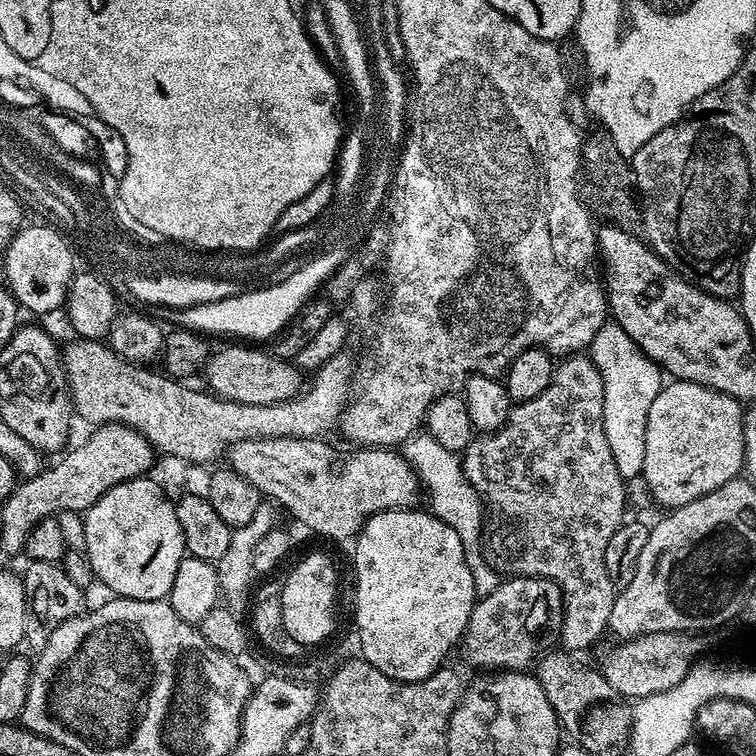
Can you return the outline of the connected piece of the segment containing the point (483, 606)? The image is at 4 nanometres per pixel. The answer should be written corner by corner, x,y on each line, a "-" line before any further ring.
516,574
513,580
501,579
493,592
480,596
468,619
468,631
462,637
462,649
480,670
528,670
553,647
552,638
559,633
564,620
564,594
554,580

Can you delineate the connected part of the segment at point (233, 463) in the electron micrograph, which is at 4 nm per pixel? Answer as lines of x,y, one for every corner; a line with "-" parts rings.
270,438
266,440
243,440
237,444
232,445
226,453
226,460
230,467
250,482
252,486
260,491
261,497
267,498
269,501
281,504
282,507
288,508
288,512
300,524
305,524
310,531
316,536
325,536
328,540
348,540
351,541
353,537
359,533
360,529
374,514
379,512
387,512
389,514
396,511
398,508
407,508
409,510
415,509
416,504
421,503
422,500
422,485
420,479
416,476
414,471
408,463
404,461
403,455
399,451
393,450
391,447
387,448
365,448
363,446
352,450
349,456
340,457
340,452
332,444
327,444
329,441
324,438
313,438
310,440
303,440
302,438

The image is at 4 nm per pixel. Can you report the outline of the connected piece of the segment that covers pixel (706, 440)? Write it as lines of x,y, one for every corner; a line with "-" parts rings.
673,379
671,382
665,383
660,393
654,398
654,402
650,405
649,416
646,418
646,434
645,434
645,464
642,473
642,481
648,487
648,492
660,504
665,504
665,509
681,508
690,502
694,502
698,498
702,498
706,494
710,494
714,490
718,490
718,486
726,486
726,482
737,479
744,472
744,414
746,408
741,401
730,398
726,394
722,394
713,388
707,388
701,384
695,384
689,380

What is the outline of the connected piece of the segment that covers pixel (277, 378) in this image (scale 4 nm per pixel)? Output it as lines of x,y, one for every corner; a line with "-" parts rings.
250,346
254,348
224,348
221,352
213,351
209,355
208,363
205,364
202,373
203,379
208,379
207,387
211,389
215,395
219,396
221,400
233,400
239,404
277,404
283,400
291,400
293,396
297,395
301,391
302,383
300,384
300,379
302,379
302,373
299,368
296,367
295,363
289,362
287,360
280,360
277,356
272,355
271,351
264,350
264,352
259,352
258,347

